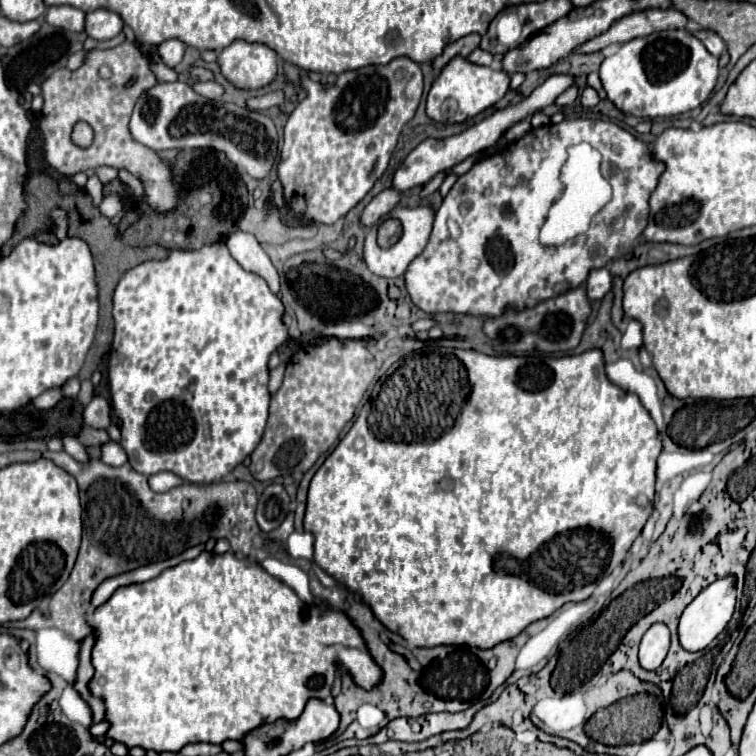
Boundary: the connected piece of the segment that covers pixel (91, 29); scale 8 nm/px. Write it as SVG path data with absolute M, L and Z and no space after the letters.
M97 9L87 13L85 33L93 39L113 39L123 31L123 19L107 9Z

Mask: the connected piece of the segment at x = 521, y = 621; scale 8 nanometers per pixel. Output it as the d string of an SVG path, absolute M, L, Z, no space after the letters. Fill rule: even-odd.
M433 345L401 357L377 381L371 399L361 407L349 433L311 479L305 531L315 535L313 561L339 583L357 591L373 609L375 617L407 643L415 647L471 645L491 649L501 641L517 637L529 623L549 617L561 605L591 597L599 577L611 573L625 561L627 551L653 513L659 453L661 439L649 411L635 393L623 391L607 379L603 353L599 349L565 357L493 357L473 349L445 349ZM543 579L549 587L561 587L561 593L541 589L539 583L543 583Z

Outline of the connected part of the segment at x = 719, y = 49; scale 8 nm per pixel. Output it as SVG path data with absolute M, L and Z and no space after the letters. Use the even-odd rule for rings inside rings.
M697 31L695 37L697 37L697 39L707 47L707 51L709 51L711 55L715 55L715 57L719 57L719 55L723 53L723 49L725 49L723 39L721 39L715 31Z

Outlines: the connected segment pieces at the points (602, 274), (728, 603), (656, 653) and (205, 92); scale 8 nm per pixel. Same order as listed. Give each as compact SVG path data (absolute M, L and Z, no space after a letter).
M593 269L587 279L587 297L593 299L603 299L611 291L611 273L603 269Z
M725 577L703 589L683 611L679 621L679 643L687 651L703 651L729 623L735 609L735 579Z
M655 623L647 629L639 647L639 665L647 671L655 671L669 651L669 629L663 623Z
M205 81L205 83L193 83L191 85L195 89L195 93L207 97L207 99L219 99L223 95L223 87L215 81Z

